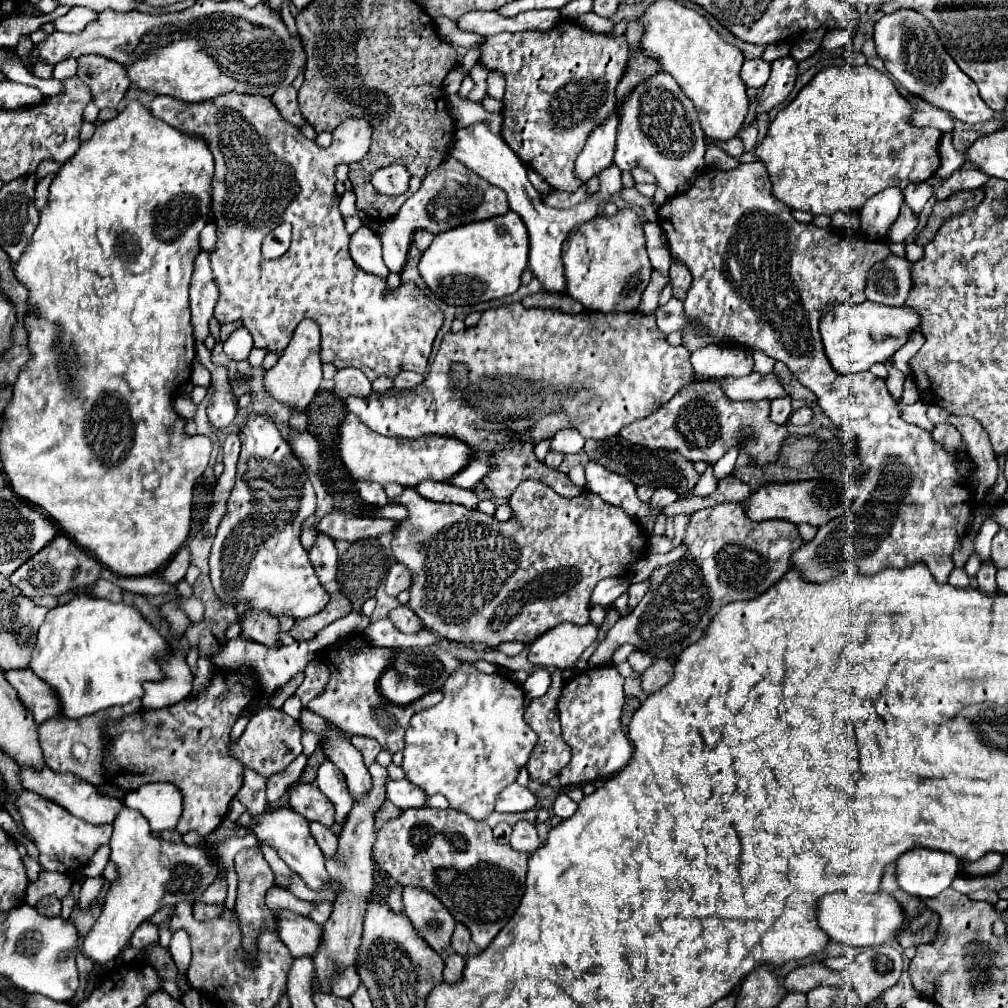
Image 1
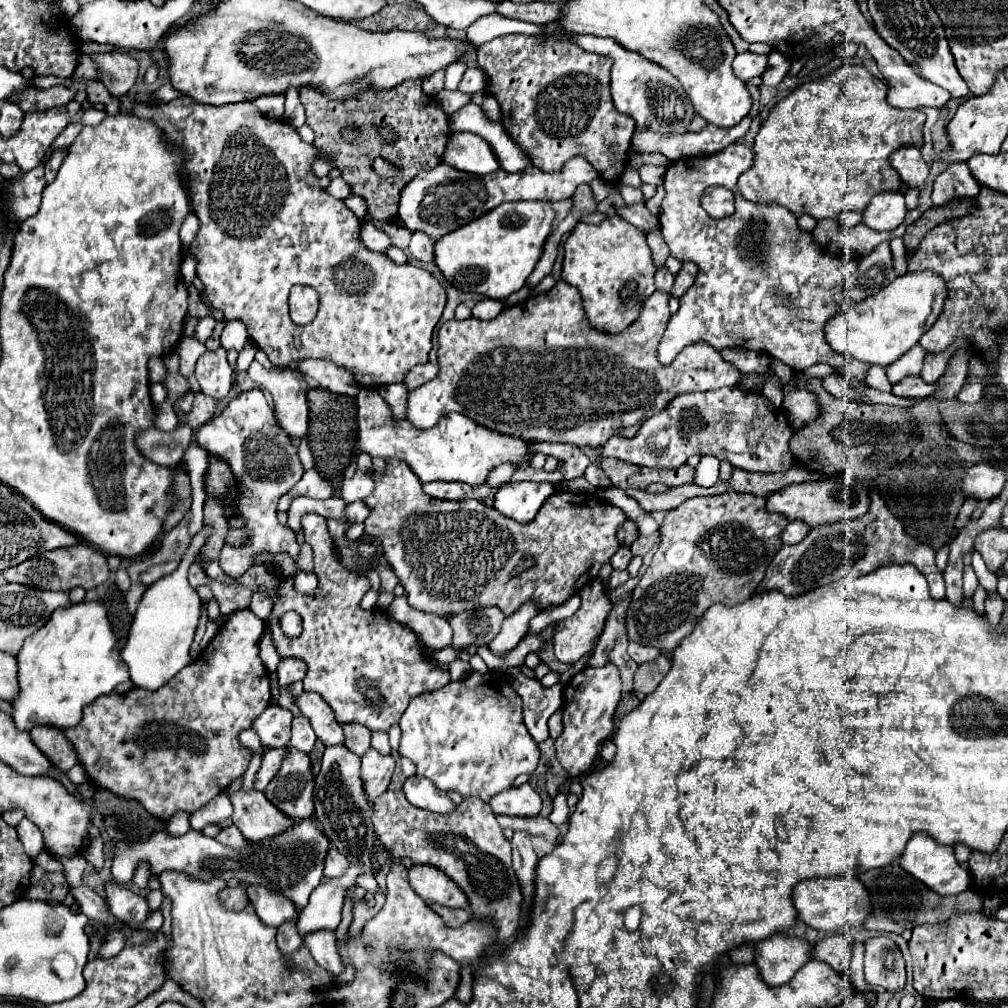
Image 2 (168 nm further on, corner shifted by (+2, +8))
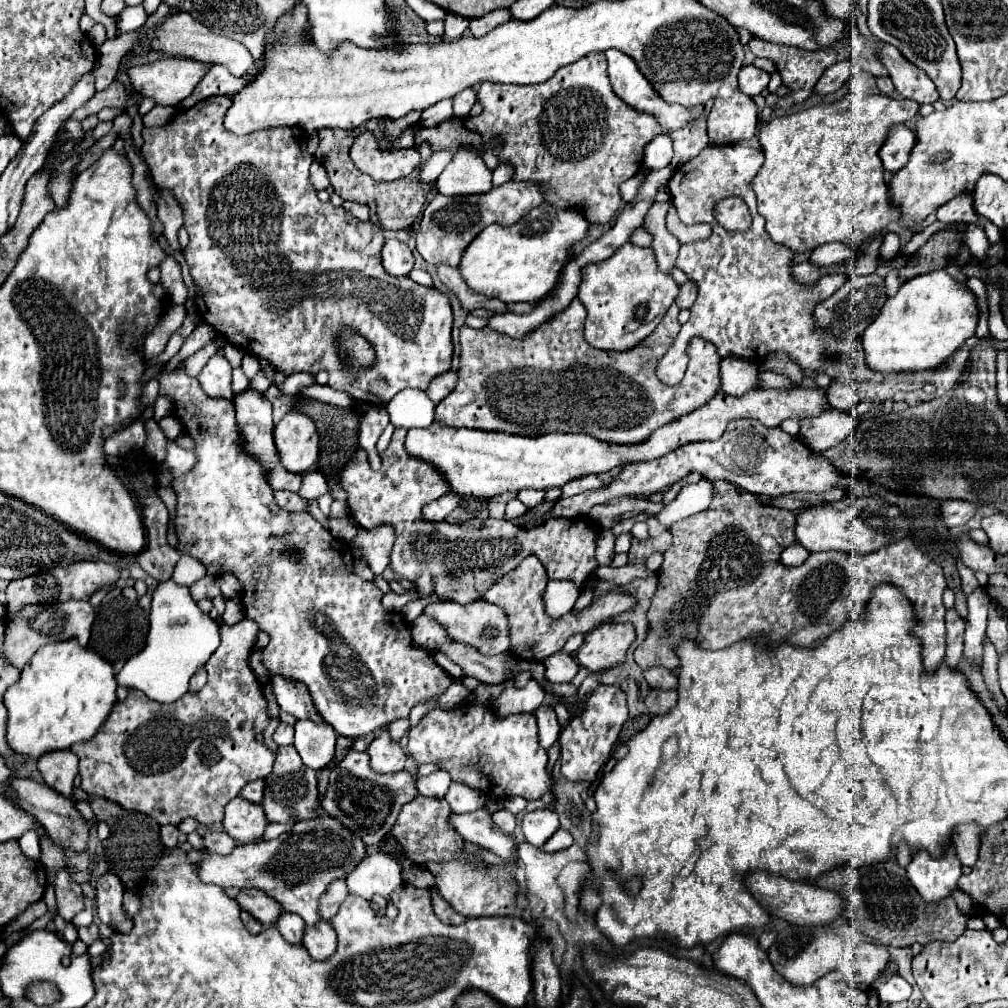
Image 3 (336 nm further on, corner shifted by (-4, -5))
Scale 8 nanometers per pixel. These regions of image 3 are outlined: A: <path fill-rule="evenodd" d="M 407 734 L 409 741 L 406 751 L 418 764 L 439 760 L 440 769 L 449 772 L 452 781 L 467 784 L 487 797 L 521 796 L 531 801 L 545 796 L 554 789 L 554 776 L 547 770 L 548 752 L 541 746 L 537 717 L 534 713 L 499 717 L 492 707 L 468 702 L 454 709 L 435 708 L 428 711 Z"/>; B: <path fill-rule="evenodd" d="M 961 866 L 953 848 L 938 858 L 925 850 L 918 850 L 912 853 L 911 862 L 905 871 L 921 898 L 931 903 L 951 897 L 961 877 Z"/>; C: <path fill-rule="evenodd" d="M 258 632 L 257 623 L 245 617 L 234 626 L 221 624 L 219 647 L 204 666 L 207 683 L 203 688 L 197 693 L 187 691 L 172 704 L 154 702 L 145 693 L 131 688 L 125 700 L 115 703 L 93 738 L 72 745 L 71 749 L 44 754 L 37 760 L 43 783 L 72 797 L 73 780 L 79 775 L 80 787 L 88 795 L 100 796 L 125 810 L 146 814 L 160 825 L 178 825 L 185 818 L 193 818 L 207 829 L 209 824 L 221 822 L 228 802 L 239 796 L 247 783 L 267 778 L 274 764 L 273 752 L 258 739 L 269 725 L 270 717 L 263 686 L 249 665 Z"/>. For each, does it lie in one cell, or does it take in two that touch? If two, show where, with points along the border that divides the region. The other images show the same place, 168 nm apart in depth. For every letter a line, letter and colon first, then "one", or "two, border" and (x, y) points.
A: one
B: one
C: two, border (70, 749), (78, 759), (78, 774)

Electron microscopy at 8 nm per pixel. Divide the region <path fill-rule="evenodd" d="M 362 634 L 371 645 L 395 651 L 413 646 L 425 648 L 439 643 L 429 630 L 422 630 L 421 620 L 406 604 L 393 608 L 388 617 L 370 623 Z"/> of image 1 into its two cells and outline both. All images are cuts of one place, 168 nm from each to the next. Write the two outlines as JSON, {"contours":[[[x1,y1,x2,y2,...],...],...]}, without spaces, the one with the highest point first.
{"contours":[[[406,604,393,608,388,614,388,619,403,634,414,634,422,631,421,620]],[[388,617,370,623,367,629,362,631,362,634,371,645,375,647,387,647,395,651,399,648,413,646,425,648,426,646,435,646,435,643,439,643,437,637,429,633,429,630,422,630,414,634,401,633,399,629,395,628,393,622,390,622]]]}

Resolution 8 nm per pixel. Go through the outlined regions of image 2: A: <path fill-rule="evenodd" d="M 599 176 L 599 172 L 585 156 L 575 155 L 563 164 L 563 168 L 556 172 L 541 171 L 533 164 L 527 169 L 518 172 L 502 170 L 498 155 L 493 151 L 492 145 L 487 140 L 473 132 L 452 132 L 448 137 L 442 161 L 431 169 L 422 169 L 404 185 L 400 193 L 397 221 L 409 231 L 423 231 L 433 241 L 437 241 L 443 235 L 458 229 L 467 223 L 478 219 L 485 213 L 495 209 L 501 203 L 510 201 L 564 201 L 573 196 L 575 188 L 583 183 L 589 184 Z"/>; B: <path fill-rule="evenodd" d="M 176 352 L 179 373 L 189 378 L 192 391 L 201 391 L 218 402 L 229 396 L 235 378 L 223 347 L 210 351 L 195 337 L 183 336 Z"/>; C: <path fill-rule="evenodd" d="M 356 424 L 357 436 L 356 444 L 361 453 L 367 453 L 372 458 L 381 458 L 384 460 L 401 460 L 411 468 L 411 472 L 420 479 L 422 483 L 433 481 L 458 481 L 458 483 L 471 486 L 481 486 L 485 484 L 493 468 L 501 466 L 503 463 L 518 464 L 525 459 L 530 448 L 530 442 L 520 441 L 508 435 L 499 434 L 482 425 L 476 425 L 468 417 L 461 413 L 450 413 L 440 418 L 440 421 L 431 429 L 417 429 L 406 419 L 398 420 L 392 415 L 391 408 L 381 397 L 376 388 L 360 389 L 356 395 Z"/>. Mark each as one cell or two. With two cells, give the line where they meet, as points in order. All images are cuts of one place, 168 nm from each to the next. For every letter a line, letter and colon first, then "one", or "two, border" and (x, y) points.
A: two, border (442, 161), (444, 160), (460, 170), (474, 174), (486, 174), (491, 171), (501, 170)
B: two, border (208, 350), (195, 364), (193, 377), (200, 390)
C: one

